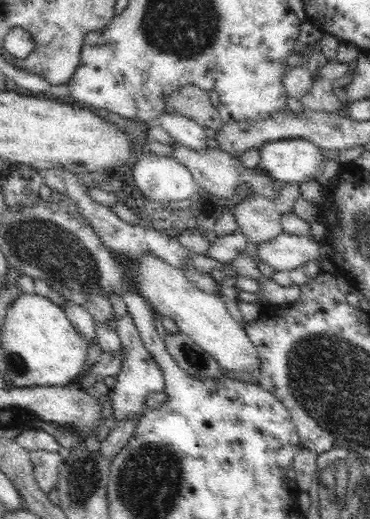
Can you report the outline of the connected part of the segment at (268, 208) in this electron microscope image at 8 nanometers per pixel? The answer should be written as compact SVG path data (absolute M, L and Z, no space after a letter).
M259 194L249 195L233 208L237 229L254 244L270 242L282 232L282 213L275 201Z

